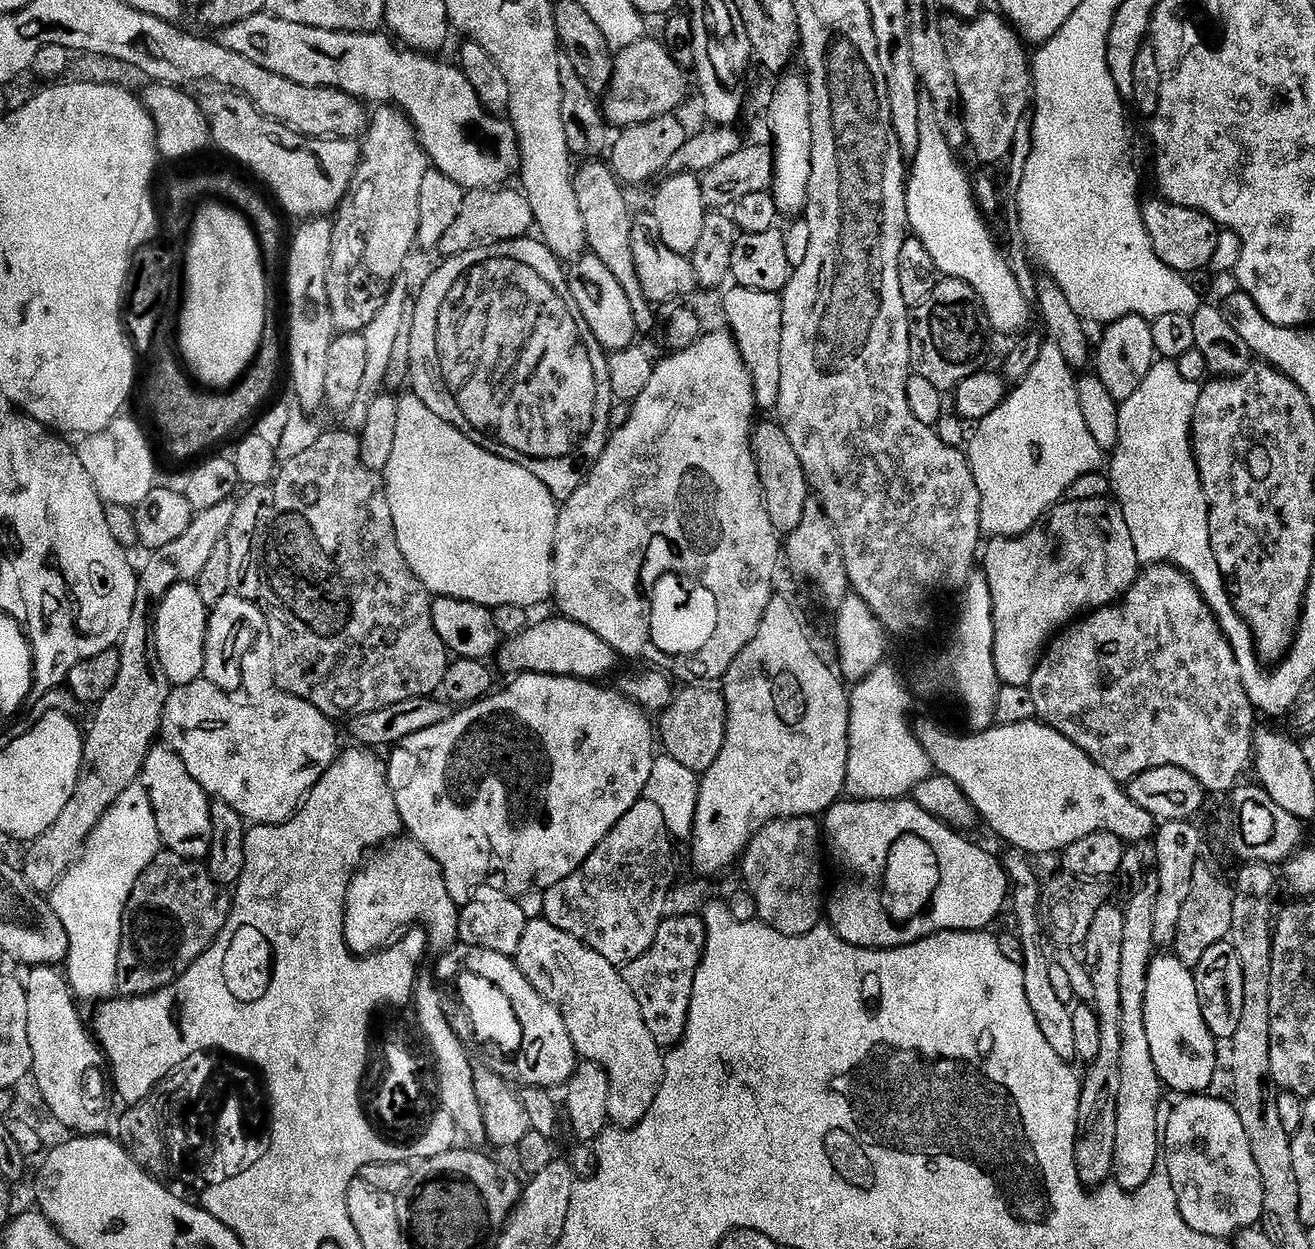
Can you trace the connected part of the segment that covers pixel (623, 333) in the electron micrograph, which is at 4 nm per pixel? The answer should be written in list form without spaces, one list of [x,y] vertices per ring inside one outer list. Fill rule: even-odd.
[[[585,254],[577,256],[575,260],[567,265],[566,275],[568,277],[568,289],[578,306],[582,310],[582,318],[586,318],[586,326],[598,338],[598,342],[608,352],[617,352],[623,348],[633,347],[636,336],[638,321],[630,310],[630,300],[626,298],[626,292],[622,286],[618,286],[618,278],[602,266],[597,256]]]

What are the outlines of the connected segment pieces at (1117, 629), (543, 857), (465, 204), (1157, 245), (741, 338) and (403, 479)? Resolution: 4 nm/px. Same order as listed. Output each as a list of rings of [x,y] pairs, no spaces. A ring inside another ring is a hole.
[[[1169,563],[1145,567],[1137,576],[1134,586],[1130,586],[1123,600],[1109,604],[1107,608],[1097,608],[1095,612],[1065,627],[1044,649],[1044,655],[1040,657],[1040,665],[1034,670],[1030,689],[1037,717],[1054,730],[1058,730],[1058,734],[1070,738],[1074,746],[1081,748],[1093,762],[1102,766],[1102,770],[1106,770],[1106,774],[1110,774],[1110,778],[1118,782],[1133,780],[1138,774],[1146,770],[1154,770],[1158,766],[1178,766],[1186,770],[1186,774],[1194,774],[1194,778],[1202,782],[1205,793],[1228,794],[1241,783],[1240,775],[1247,768],[1249,771],[1250,761],[1254,756],[1254,731],[1258,726],[1256,725],[1257,709],[1252,707],[1250,698],[1246,694],[1242,674],[1238,670],[1238,662],[1234,658],[1234,652],[1224,632],[1220,629],[1220,624],[1216,621],[1216,616],[1196,589],[1191,576],[1187,576],[1185,572],[1172,567]]]
[[[526,672],[515,677],[516,680],[509,688],[493,691],[476,704],[469,704],[456,710],[453,717],[449,721],[441,722],[436,726],[430,726],[429,729],[422,730],[420,733],[410,734],[400,744],[395,745],[391,749],[392,757],[387,757],[388,765],[388,785],[394,794],[394,802],[398,806],[398,814],[400,815],[400,823],[403,831],[407,833],[411,839],[417,844],[422,845],[430,854],[430,858],[434,858],[434,862],[438,862],[438,866],[444,875],[446,882],[446,890],[450,890],[450,898],[454,898],[454,902],[460,906],[465,903],[466,898],[473,895],[475,888],[489,888],[489,893],[503,894],[513,898],[519,898],[533,890],[547,890],[553,888],[558,882],[562,882],[562,878],[570,878],[570,874],[574,874],[574,870],[578,870],[582,866],[582,862],[586,862],[586,858],[590,858],[590,854],[602,842],[602,838],[606,838],[606,834],[610,834],[610,830],[614,830],[614,826],[622,818],[622,814],[626,814],[626,810],[630,810],[630,806],[634,806],[642,799],[646,790],[648,779],[650,778],[651,768],[654,766],[656,756],[652,752],[652,740],[654,744],[654,724],[650,719],[649,713],[641,708],[635,700],[624,695],[621,691],[611,692],[608,688],[599,688],[599,683],[593,682],[588,678],[577,678],[575,676],[543,676],[542,674],[534,674]]]
[[[512,186],[495,188],[478,188],[469,191],[462,202],[462,214],[454,218],[454,226],[442,234],[438,252],[441,257],[457,256],[475,248],[485,248],[501,244],[507,240],[519,240],[533,231],[530,202],[523,191],[512,189]]]
[[[1163,198],[1155,199],[1145,199],[1142,204],[1144,225],[1150,234],[1154,254],[1158,254],[1166,266],[1181,274],[1193,274],[1203,268],[1207,269],[1214,258],[1214,250],[1218,247],[1221,229],[1209,216],[1204,216],[1193,208],[1170,204]]]
[[[732,286],[732,289],[724,296],[724,316],[728,319],[727,327],[730,335],[736,341],[740,357],[744,360],[746,370],[752,379],[752,389],[756,395],[757,409],[775,409],[778,402],[778,386],[782,382],[782,299],[775,292],[763,292],[762,290],[750,290]]]
[[[415,394],[401,395],[398,399],[398,434],[394,438],[394,450],[390,454],[390,462],[384,467],[384,486],[388,489],[390,502],[390,518],[394,518],[394,534],[398,538],[398,546],[402,550],[402,558],[406,558],[406,566],[415,574],[422,586],[432,593],[433,597],[445,596],[458,598],[466,602],[480,604],[484,608],[497,608],[498,606],[522,606],[529,610],[535,609],[535,604],[543,600],[551,601],[552,594],[552,554],[556,550],[556,527],[560,517],[558,501],[552,497],[550,490],[530,474],[530,470],[522,470],[514,462],[506,458],[498,458],[498,454],[490,454],[482,446],[470,442],[466,434],[462,434],[450,422],[442,422],[426,402],[422,402]]]

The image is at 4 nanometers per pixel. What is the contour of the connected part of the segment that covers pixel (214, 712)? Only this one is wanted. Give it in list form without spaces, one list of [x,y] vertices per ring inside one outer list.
[[[203,678],[173,687],[169,691],[160,723],[163,743],[167,747],[173,748],[178,754],[178,758],[182,758],[186,770],[190,770],[190,778],[194,778],[194,782],[198,782],[198,786],[202,786],[202,790],[208,793],[209,797],[226,802],[226,806],[234,806],[234,810],[238,810],[238,814],[249,825],[283,824],[285,820],[290,820],[296,815],[298,809],[303,805],[308,791],[320,781],[322,774],[326,774],[326,770],[335,762],[342,748],[339,738],[336,737],[336,728],[332,725],[333,721],[326,714],[322,714],[322,710],[318,710],[313,704],[302,698],[294,698],[279,690],[265,694],[255,702],[248,702],[252,704],[243,704],[242,701],[236,699],[240,698],[233,698],[229,693],[223,692],[221,688]]]

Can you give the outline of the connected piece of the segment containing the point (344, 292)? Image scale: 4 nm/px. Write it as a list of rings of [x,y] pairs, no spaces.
[[[380,106],[371,113],[360,144],[360,165],[348,193],[341,200],[332,225],[332,261],[328,271],[328,301],[332,320],[340,332],[363,332],[382,310],[396,276],[404,268],[412,248],[417,247],[418,194],[422,178],[430,170],[430,161],[416,136],[411,120],[392,106]]]

